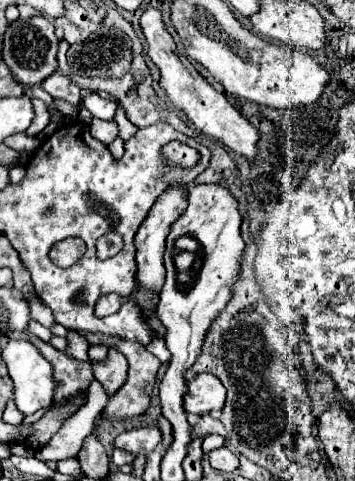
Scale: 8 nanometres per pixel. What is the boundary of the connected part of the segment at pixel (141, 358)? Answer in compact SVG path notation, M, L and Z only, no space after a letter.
M79 332L79 334L85 336L89 344L103 344L107 348L115 347L121 354L125 355L129 363L127 382L121 386L121 390L115 396L109 398L109 402L107 402L107 406L103 410L103 416L105 418L117 418L117 420L127 420L127 418L135 418L135 416L143 414L147 410L147 406L149 406L149 396L151 396L151 390L153 390L153 384L155 384L157 370L161 366L159 360L153 354L149 354L137 342L129 342L129 340L101 334L101 332Z

